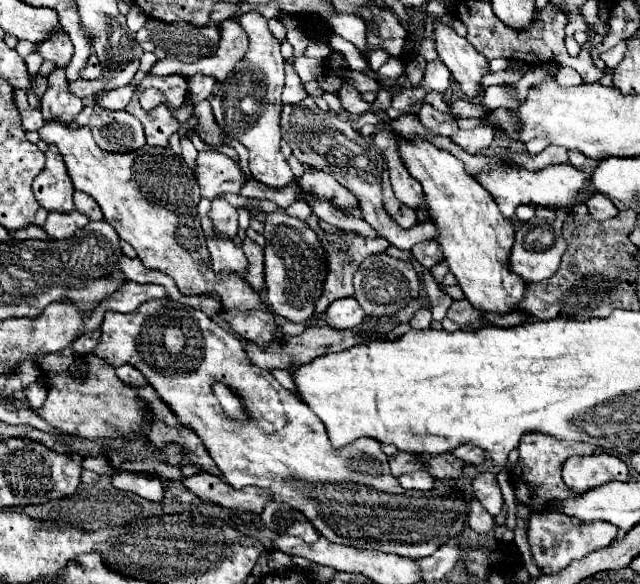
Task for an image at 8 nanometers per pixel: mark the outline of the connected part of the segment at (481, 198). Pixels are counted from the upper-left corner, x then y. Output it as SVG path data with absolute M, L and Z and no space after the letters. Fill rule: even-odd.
M403 136L399 140L399 156L409 174L423 186L429 204L427 216L437 226L435 240L441 244L443 258L467 300L481 312L509 314L525 292L523 278L507 268L507 256L515 240L513 224L501 216L491 194L465 172L463 162L447 150L435 148L421 136Z

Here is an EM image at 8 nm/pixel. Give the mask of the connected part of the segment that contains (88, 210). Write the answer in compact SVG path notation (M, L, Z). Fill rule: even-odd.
M75 192L75 210L89 216L89 220L103 220L99 204L93 198L89 198L85 192Z

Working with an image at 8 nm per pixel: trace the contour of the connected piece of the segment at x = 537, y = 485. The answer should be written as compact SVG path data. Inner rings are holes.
M525 434L519 444L517 468L511 472L511 484L515 488L517 500L523 502L531 512L541 512L547 508L547 504L551 504L551 500L561 502L561 500L575 496L575 492L571 492L561 480L561 466L571 456L591 456L595 452L597 448L591 444L563 442L551 436L543 436L543 434Z

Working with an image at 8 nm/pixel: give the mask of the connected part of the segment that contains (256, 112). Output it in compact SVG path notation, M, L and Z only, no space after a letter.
M247 12L239 18L239 24L249 36L249 48L243 56L243 62L235 66L235 72L221 82L219 90L211 98L213 114L217 124L227 132L227 136L239 140L249 150L249 166L253 178L263 182L269 188L285 188L293 182L293 172L285 162L279 142L281 142L281 90L285 84L283 58L279 50L279 42L267 28L267 18L257 12Z

